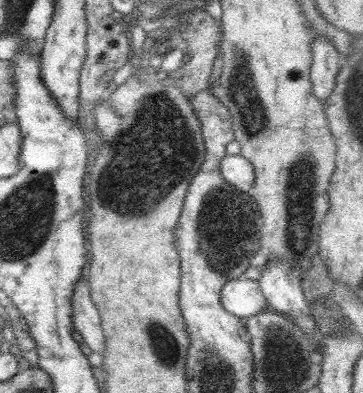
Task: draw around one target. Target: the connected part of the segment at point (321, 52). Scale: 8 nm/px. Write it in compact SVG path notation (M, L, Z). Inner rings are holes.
M326 36L316 38L311 44L313 63L311 66L311 81L313 95L327 107L328 97L335 85L335 76L340 68L338 50Z

